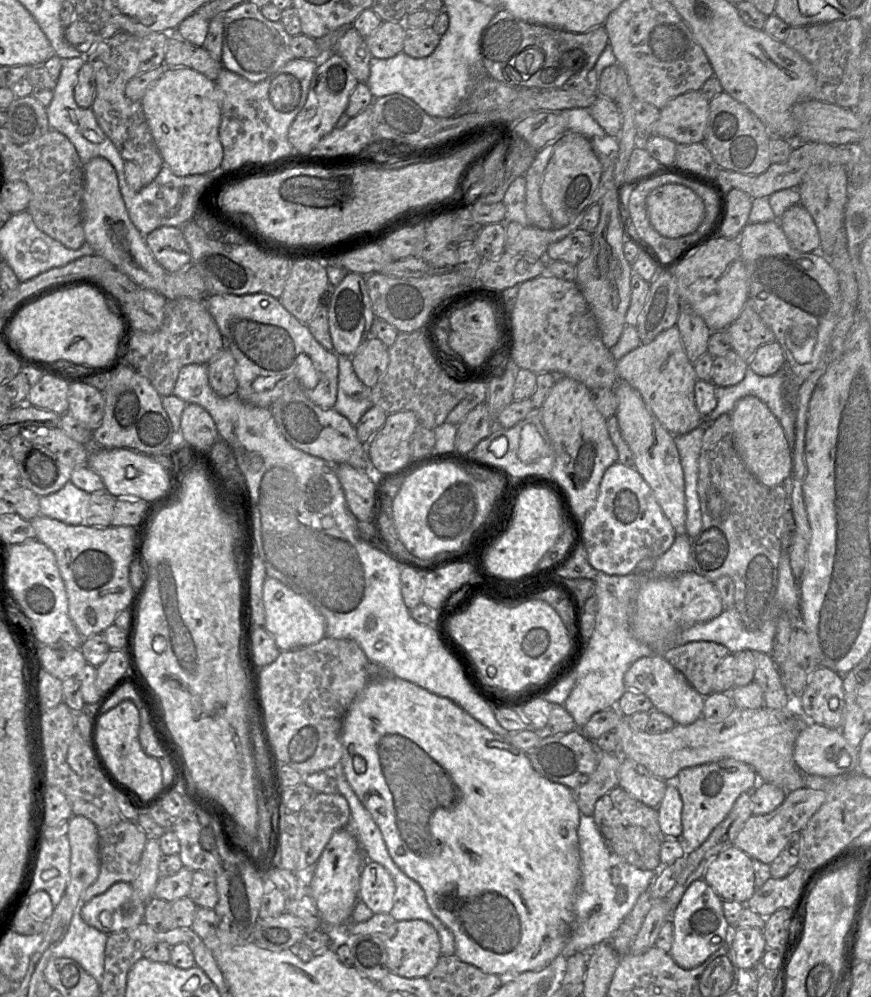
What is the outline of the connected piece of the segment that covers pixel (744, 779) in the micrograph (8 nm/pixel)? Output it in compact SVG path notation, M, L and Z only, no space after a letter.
M726 758L682 769L675 778L666 782L668 785L676 786L682 798L681 840L688 850L695 850L727 817L737 798L744 792L752 792L760 781L751 766Z

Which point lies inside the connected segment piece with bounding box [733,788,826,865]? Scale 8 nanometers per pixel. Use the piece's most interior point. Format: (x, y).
(763, 837)

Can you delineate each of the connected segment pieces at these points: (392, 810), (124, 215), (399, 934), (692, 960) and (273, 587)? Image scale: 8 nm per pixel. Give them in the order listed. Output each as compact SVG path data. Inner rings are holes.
M394 675L373 676L350 704L342 723L341 769L361 803L379 827L395 864L425 892L434 915L451 931L455 956L481 971L497 976L539 971L562 951L574 930L573 904L580 880L578 825L580 811L573 790L551 782L532 767L525 752L492 732L452 700Z
M103 157L84 164L83 228L85 242L127 275L139 287L162 295L162 281L167 273L155 260L143 235L132 223L119 191L116 171Z
M424 920L396 921L382 936L389 972L405 978L427 977L441 957L441 943L435 928Z
M702 878L695 880L685 891L671 914L673 943L669 954L678 966L692 969L702 964L731 936L731 926L723 913L723 900Z
M267 577L263 584L264 628L273 637L278 649L291 651L318 643L325 637L323 617L305 599L296 595L278 580Z

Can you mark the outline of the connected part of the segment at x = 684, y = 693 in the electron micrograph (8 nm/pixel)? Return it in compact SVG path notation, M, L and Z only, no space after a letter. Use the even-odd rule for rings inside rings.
M652 654L635 661L624 675L624 684L626 689L646 695L654 710L668 715L676 724L689 725L703 715L705 697L699 694L663 655Z

